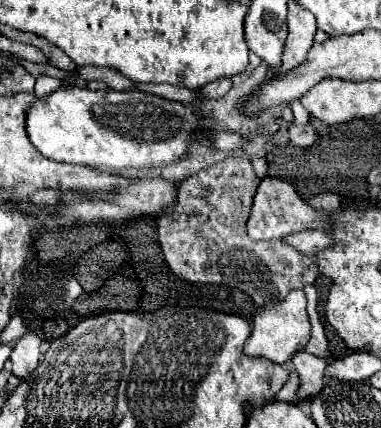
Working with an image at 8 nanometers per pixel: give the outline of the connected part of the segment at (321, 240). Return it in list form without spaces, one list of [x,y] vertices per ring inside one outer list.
[[[317,229],[315,231],[289,233],[283,237],[283,241],[287,241],[291,247],[295,247],[295,251],[305,253],[305,255],[311,255],[331,245],[331,239],[323,231],[317,231]]]

